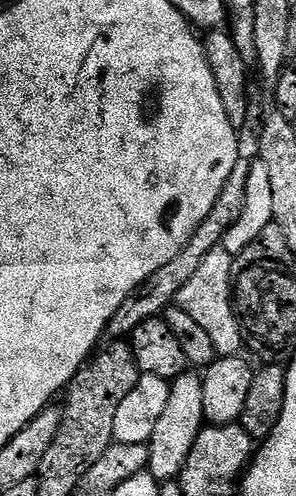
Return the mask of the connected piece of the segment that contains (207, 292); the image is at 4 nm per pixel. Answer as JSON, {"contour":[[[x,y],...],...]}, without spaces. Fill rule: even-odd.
{"contour":[[[223,246],[211,250],[187,281],[187,286],[179,290],[176,307],[187,310],[191,318],[215,342],[218,357],[235,356],[242,351],[241,324],[233,308],[233,258]]]}

